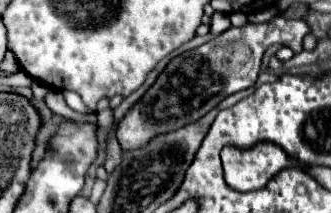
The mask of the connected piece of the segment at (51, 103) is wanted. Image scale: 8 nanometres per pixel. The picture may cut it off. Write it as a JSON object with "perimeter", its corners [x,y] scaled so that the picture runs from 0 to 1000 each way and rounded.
{"perimeter":[[[160,423],[154,441],[142,441],[142,460],[136,460],[136,488],[160,516],[160,526],[172,526],[172,535],[184,535],[184,545],[196,545],[196,554],[215,554],[215,563],[233,563],[233,573],[269,573],[269,582],[293,582],[293,545],[287,535],[269,535],[269,545],[245,545],[245,535],[233,535],[233,526],[221,526],[202,488],[196,488],[196,469],[190,469],[190,441],[178,432],[178,423]]]}

